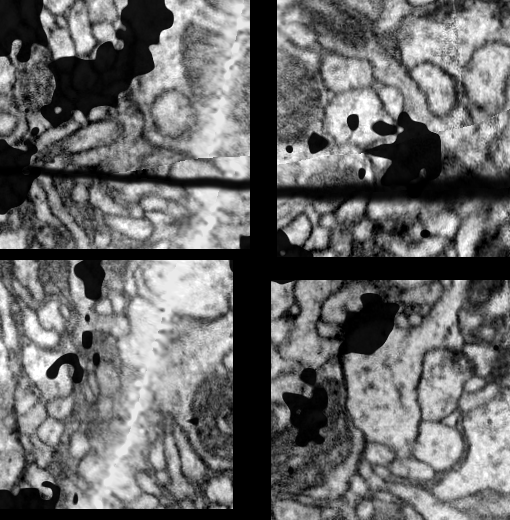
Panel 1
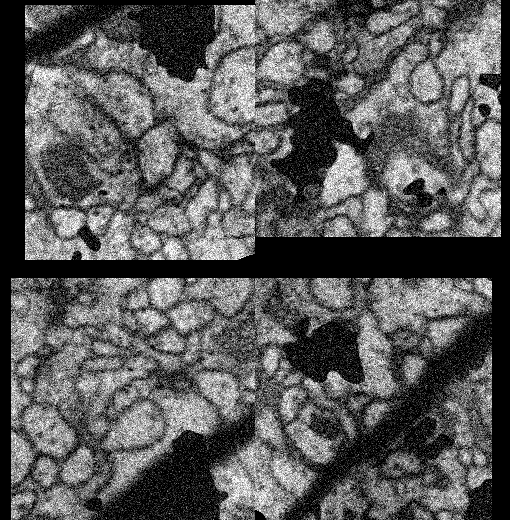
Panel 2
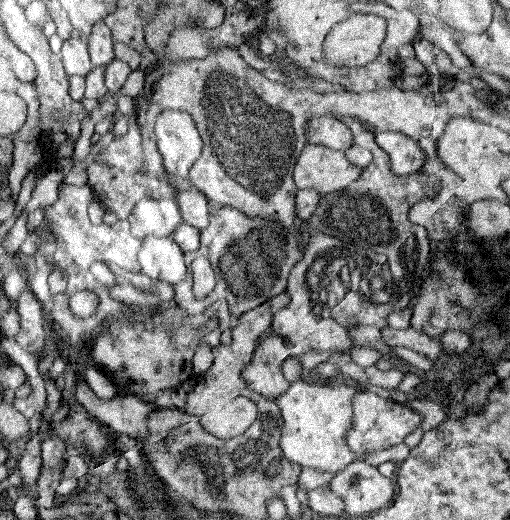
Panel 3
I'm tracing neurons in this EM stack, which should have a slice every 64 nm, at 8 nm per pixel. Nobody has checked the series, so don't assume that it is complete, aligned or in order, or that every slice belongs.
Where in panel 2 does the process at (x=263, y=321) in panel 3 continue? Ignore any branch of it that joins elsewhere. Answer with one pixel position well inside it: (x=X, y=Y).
(x=396, y=305)

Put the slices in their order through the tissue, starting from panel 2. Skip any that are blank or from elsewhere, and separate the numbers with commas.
2, 3, 1

